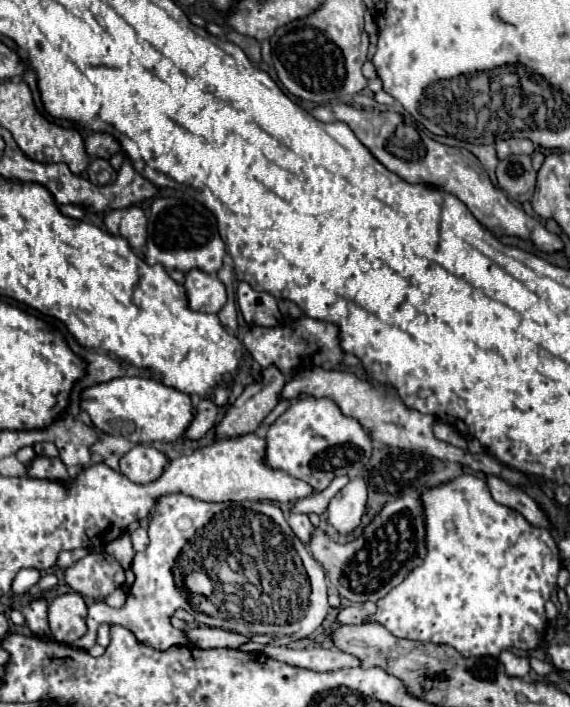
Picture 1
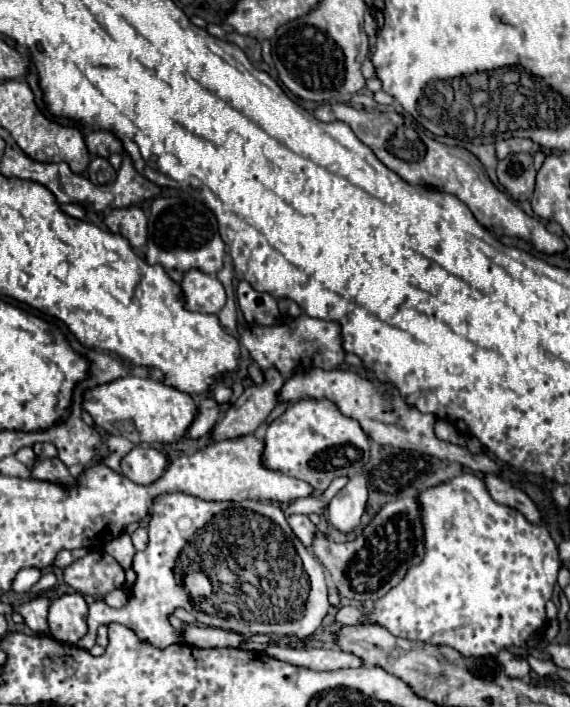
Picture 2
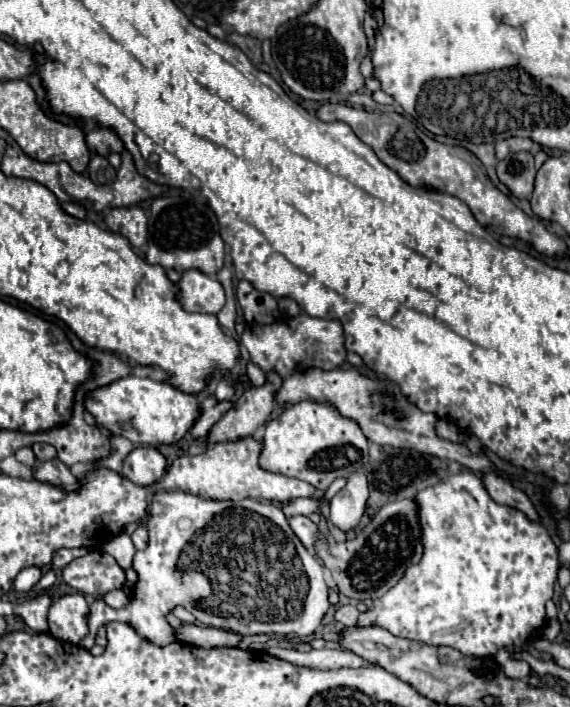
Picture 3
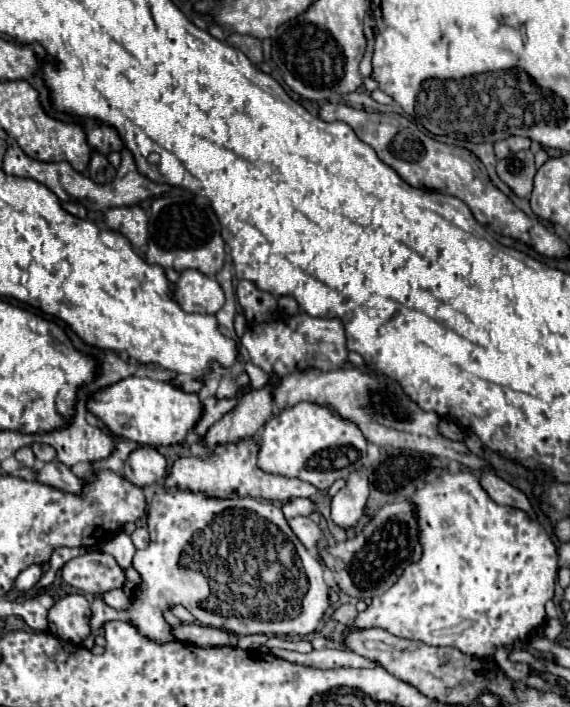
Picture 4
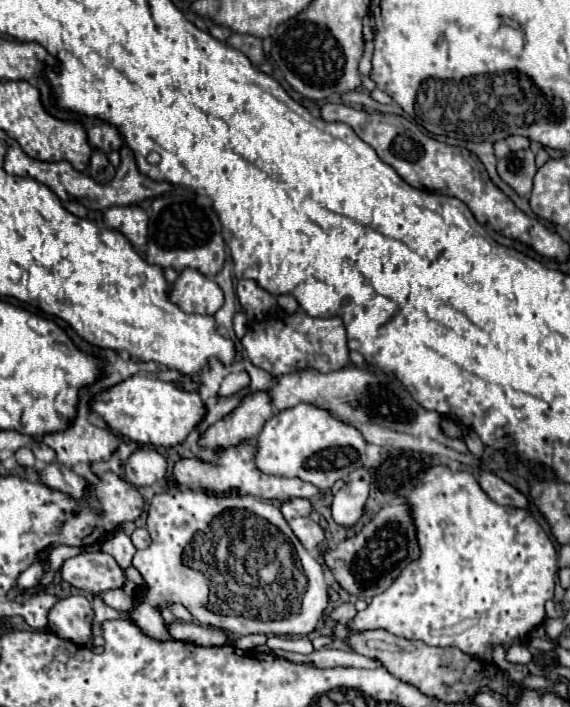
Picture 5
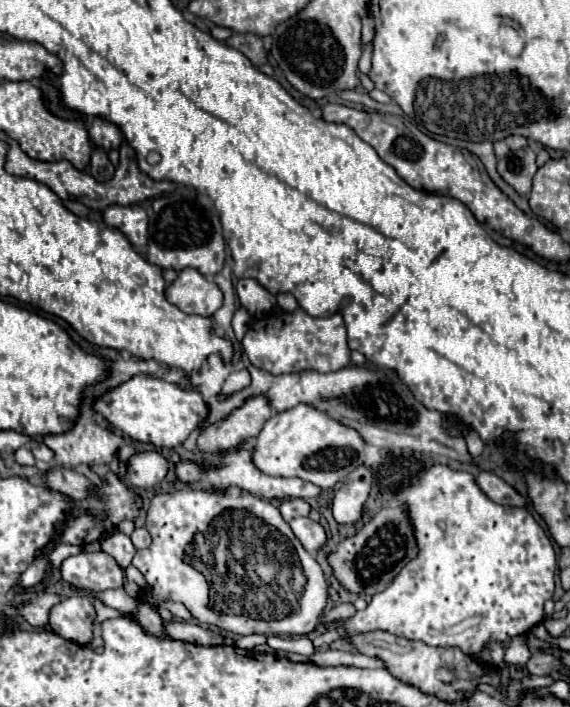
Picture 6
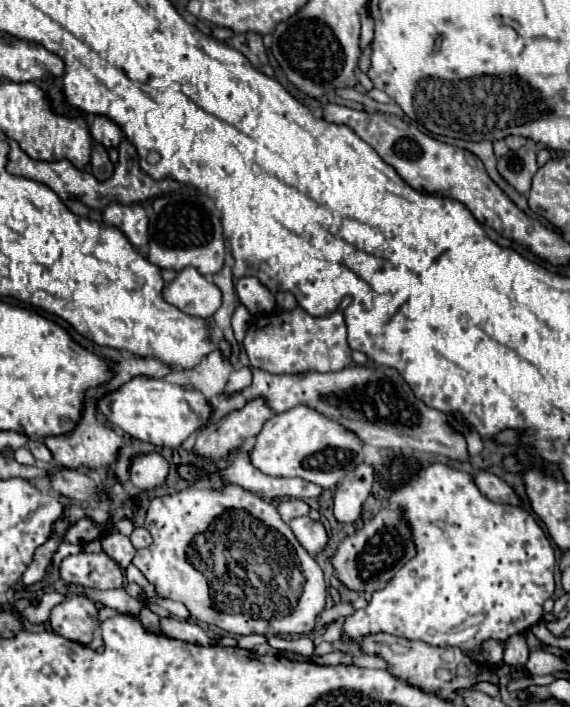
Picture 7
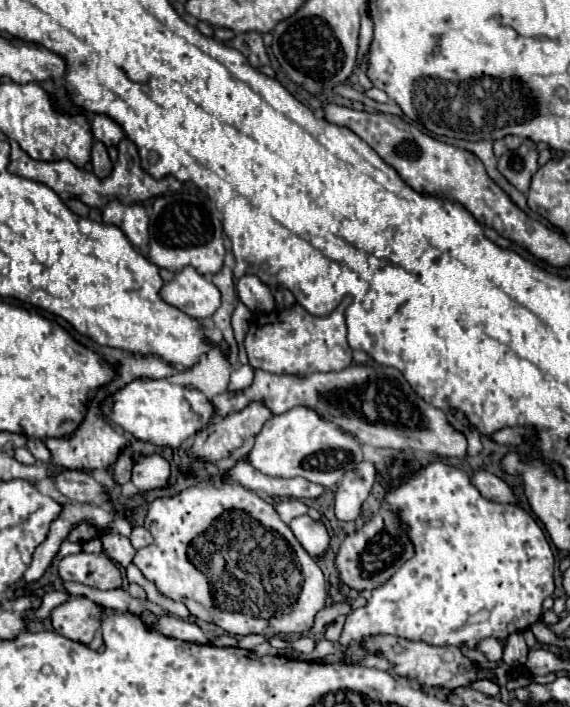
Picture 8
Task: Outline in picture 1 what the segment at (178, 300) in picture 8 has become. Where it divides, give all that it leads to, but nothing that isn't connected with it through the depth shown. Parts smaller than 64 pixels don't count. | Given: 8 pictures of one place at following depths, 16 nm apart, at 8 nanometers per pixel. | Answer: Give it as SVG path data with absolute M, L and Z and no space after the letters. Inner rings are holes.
M190 270L184 278L184 292L188 300L188 308L196 312L220 312L226 304L226 288L216 278L202 270Z

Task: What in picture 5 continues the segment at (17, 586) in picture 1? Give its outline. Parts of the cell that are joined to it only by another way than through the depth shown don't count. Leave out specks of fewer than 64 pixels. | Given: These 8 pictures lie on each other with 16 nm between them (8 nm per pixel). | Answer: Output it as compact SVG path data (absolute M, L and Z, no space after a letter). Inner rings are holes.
M36 560L36 564L32 564L28 570L24 570L20 574L18 586L20 588L32 588L32 586L36 586L42 580L42 576L44 576L46 564L48 564L48 560Z

